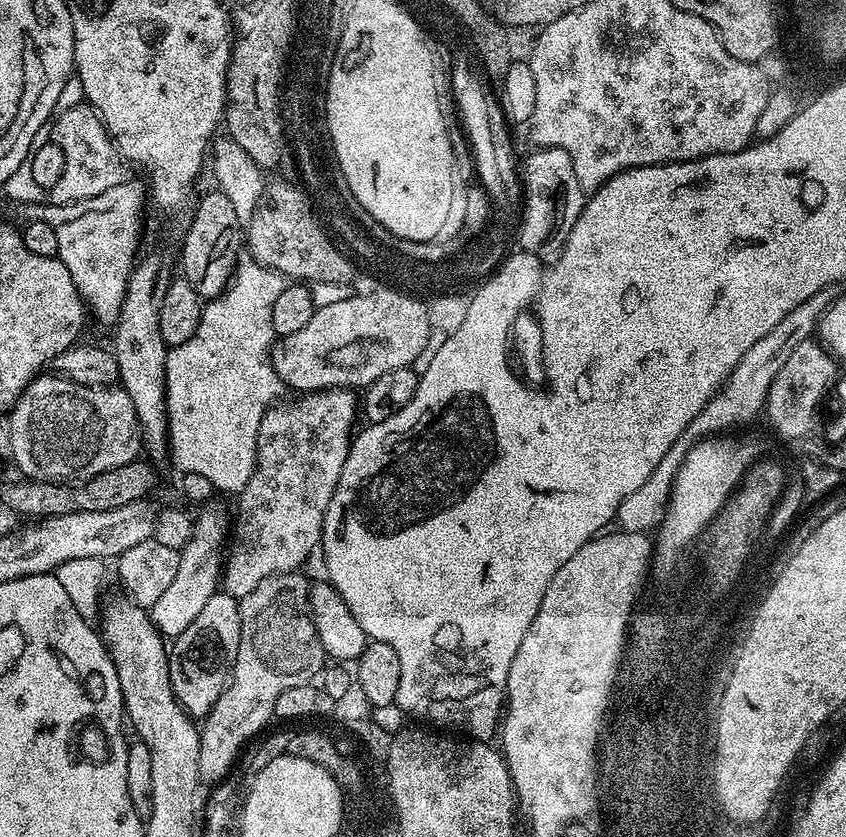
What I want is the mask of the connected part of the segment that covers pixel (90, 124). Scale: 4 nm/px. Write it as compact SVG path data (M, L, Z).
M87 103L65 107L62 114L56 120L56 125L50 129L54 137L54 143L62 150L66 158L66 170L64 171L64 200L71 204L86 198L94 198L94 194L103 194L110 190L110 186L118 186L125 183L125 161L112 141L112 136L106 130L106 126L100 120L96 109Z

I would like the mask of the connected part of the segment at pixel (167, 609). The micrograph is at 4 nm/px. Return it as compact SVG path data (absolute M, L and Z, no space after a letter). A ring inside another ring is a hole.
M209 507L207 510L209 512L204 512L199 517L198 515L195 517L194 523L192 525L192 537L190 538L190 542L183 548L180 552L180 569L178 570L178 578L174 578L174 582L170 582L170 590L165 590L162 593L162 598L158 598L158 602L155 604L153 608L150 609L150 615L152 618L152 623L156 625L158 631L160 631L161 636L165 638L175 638L182 634L182 630L186 630L186 626L190 626L190 622L194 622L194 618L198 618L198 614L202 614L202 606L206 606L206 602L210 602L210 598L213 594L221 587L222 584L222 552L220 556L220 547L224 544L224 535L229 535L230 532L230 516L227 516L224 512L219 512L218 509Z

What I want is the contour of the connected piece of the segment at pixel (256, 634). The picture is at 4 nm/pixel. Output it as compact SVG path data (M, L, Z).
M299 571L286 572L282 576L263 580L259 589L250 597L252 620L241 619L238 654L232 663L228 687L220 695L218 702L210 710L210 714L203 717L202 720L200 753L198 754L201 781L219 782L225 779L241 755L240 747L251 736L259 737L265 731L263 728L267 726L268 719L270 721L273 719L274 702L278 702L278 694L290 690L290 686L312 684L325 667L326 653L319 640L316 639L316 623L312 620L312 614L308 607L310 581L300 575Z

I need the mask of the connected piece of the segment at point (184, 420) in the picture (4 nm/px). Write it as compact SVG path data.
M241 259L236 265L236 270L232 274L228 287L224 289L223 299L225 301L248 299L252 300L252 304L224 305L220 304L224 302L205 303L200 313L198 330L194 330L194 338L190 338L187 342L182 342L177 348L168 349L168 357L166 358L164 369L166 370L166 406L168 407L168 451L171 463L176 463L180 467L179 471L181 473L198 474L202 478L208 479L217 493L232 492L232 494L239 494L246 486L246 482L250 482L250 478L256 472L256 443L260 433L260 423L262 418L268 413L269 408L273 407L283 397L280 395L285 395L286 392L283 382L280 381L278 374L274 370L270 355L270 349L278 340L272 325L274 322L274 301L277 300L278 294L282 294L282 290L285 287L285 277L281 276L280 273L264 268L254 259Z

